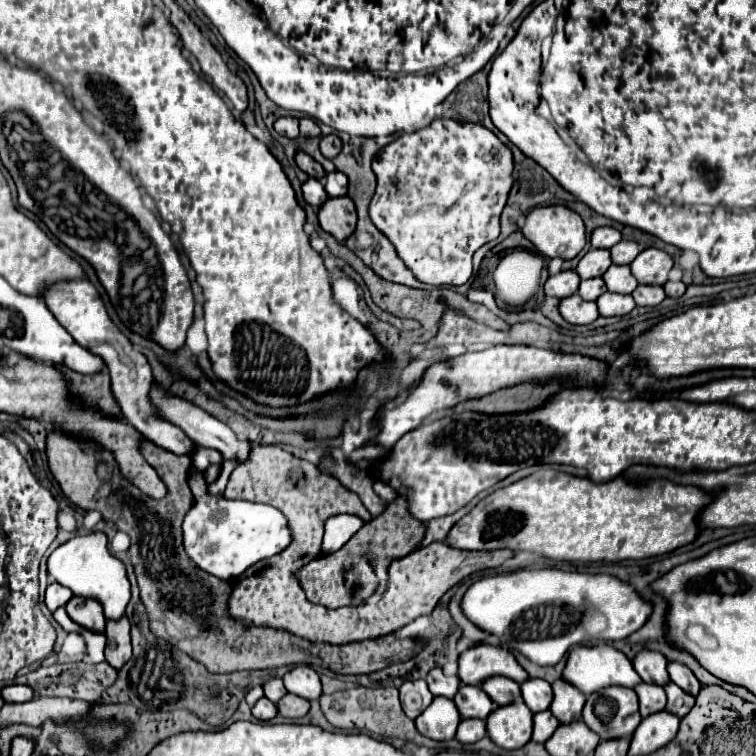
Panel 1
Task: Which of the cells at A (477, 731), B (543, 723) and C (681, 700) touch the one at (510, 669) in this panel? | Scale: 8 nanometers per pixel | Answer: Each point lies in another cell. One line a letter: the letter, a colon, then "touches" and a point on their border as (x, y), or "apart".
A: apart
B: apart
C: apart

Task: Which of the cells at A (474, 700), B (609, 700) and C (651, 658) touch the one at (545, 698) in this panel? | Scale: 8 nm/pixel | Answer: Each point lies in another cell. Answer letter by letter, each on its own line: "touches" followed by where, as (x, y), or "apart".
A: apart
B: apart
C: apart

